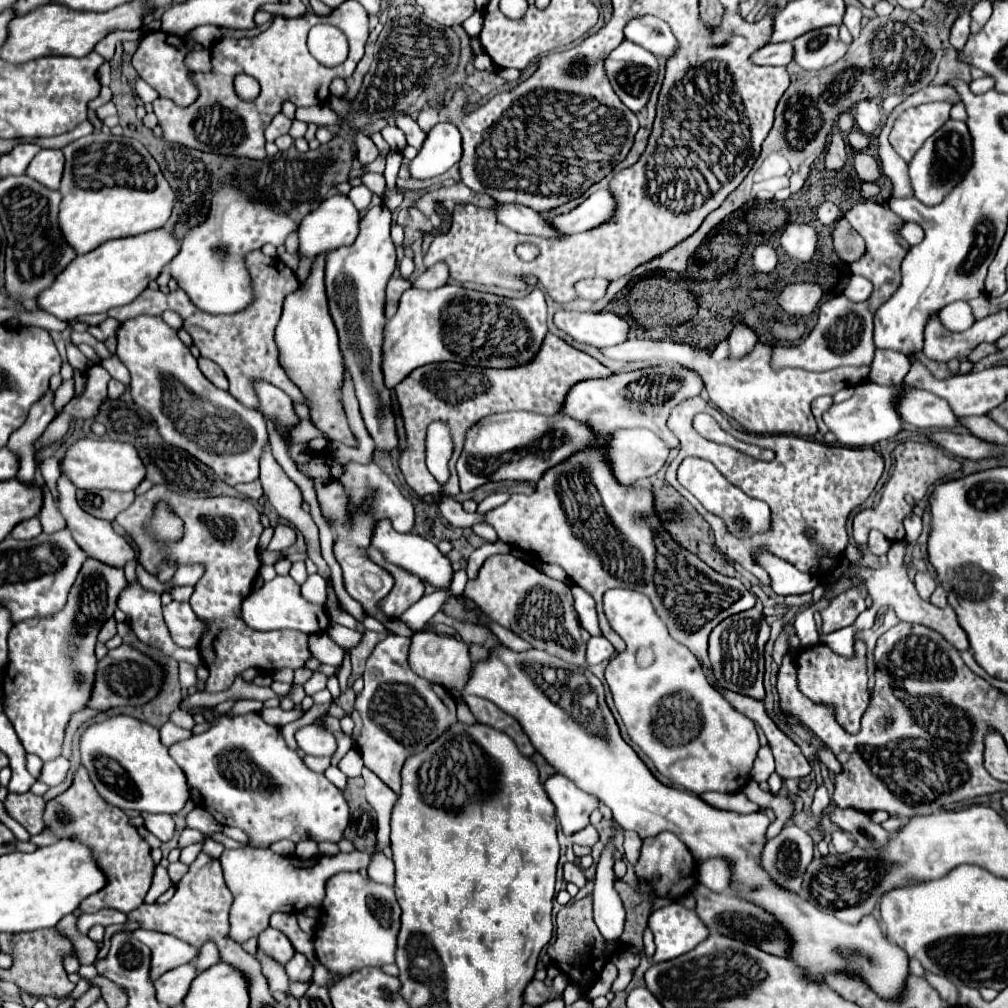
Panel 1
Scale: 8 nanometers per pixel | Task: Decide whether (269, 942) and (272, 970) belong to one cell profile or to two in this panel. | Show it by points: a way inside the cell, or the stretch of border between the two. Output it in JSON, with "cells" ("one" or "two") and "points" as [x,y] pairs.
{"cells":"two","points":[[259,953],[268,955],[269,957],[271,957],[271,959],[277,961],[279,965],[284,966]]}

